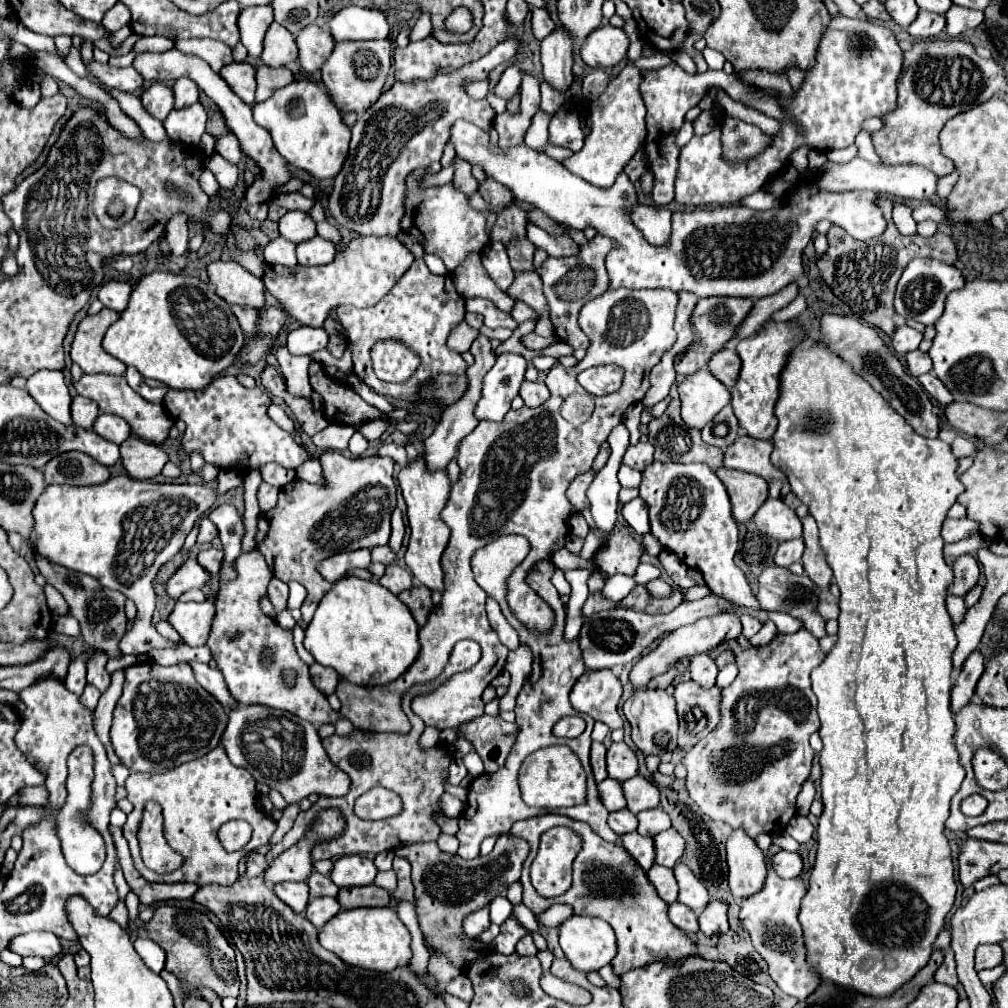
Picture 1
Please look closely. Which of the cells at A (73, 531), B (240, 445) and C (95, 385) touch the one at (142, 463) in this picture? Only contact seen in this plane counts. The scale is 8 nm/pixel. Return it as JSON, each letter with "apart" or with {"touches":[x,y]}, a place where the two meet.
{"A":{"touches":[136,478]},"B":"apart","C":{"touches":[145,439]}}

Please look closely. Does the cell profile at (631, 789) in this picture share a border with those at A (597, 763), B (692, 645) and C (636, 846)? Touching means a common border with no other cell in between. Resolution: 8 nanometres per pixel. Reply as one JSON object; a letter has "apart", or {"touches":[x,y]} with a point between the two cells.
{"A":"apart","B":"apart","C":"apart"}

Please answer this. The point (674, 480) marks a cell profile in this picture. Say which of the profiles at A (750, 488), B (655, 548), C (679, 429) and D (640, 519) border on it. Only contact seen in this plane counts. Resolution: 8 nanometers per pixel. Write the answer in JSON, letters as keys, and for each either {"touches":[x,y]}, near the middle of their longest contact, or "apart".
{"A":{"touches":[728,496]},"B":{"touches":[657,539]},"C":{"touches":[686,463]},"D":{"touches":[648,512]}}

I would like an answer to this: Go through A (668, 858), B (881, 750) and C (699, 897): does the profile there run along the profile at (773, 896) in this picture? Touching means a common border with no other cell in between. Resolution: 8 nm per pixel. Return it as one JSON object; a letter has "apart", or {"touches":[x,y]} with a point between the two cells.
{"A":"apart","B":{"touches":[804,936]},"C":"apart"}

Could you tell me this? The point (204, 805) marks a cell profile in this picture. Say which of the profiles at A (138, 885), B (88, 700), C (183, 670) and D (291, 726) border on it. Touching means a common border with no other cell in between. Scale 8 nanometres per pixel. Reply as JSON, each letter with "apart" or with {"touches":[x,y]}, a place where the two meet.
{"A":{"touches":[144,877]},"B":"apart","C":{"touches":[173,767]},"D":{"touches":[239,766]}}

